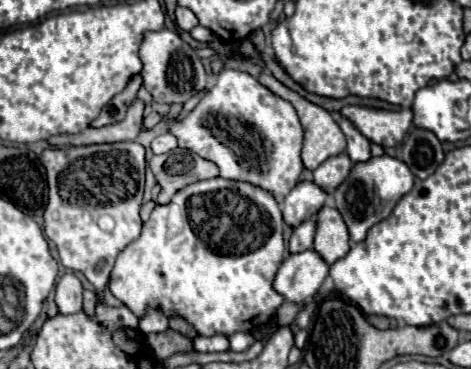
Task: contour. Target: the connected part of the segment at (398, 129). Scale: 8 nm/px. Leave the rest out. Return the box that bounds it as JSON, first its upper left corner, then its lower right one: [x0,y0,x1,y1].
[340,105,412,147]

